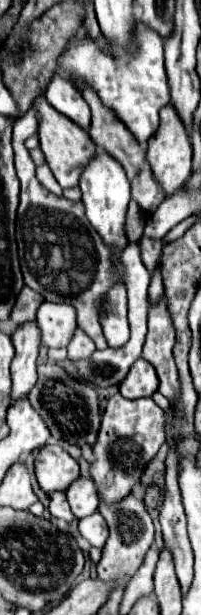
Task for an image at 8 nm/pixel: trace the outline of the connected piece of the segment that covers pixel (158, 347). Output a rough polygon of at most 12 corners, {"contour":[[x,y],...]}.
{"contour":[[161,301],[149,309],[141,359],[169,401],[179,393],[175,329]]}

